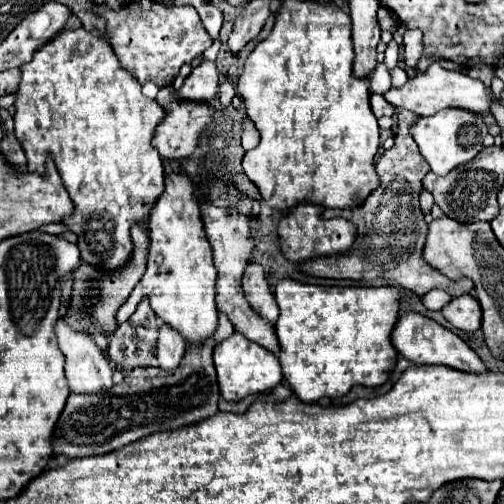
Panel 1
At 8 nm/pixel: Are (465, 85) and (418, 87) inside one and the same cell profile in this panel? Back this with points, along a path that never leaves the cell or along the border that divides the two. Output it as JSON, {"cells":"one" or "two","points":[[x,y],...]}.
{"cells":"one","points":[[441,83]]}

